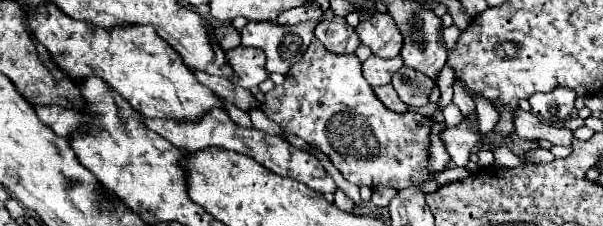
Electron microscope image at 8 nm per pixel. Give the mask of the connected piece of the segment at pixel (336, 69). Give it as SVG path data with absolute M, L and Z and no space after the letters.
M312 41L300 63L292 65L286 81L276 85L272 91L266 93L262 111L266 117L276 121L286 133L294 133L304 139L308 145L320 149L324 155L330 157L334 167L354 185L368 185L368 187L394 187L404 189L404 185L412 185L412 181L422 183L426 181L426 147L430 137L432 121L420 113L404 111L394 113L372 93L372 87L362 75L362 63L356 55L336 55L330 53L320 41Z

